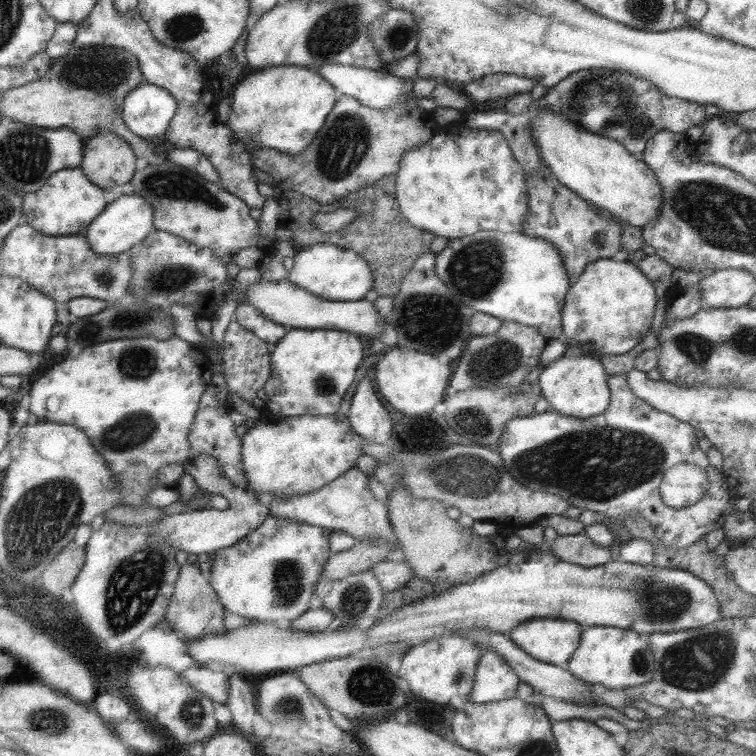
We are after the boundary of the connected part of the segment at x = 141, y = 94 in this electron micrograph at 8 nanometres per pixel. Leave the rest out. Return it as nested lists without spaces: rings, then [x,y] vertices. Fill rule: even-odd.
[[[144,83],[123,101],[123,121],[130,132],[147,141],[161,138],[176,113],[176,100],[155,84]]]

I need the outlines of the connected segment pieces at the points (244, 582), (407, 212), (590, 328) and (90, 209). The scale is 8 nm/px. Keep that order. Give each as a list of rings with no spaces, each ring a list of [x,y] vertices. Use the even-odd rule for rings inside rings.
[[[268,516],[257,530],[248,534],[240,542],[218,550],[214,554],[211,575],[208,578],[208,584],[215,592],[214,598],[220,601],[230,614],[244,616],[251,621],[276,623],[284,618],[292,622],[315,604],[313,599],[315,586],[321,576],[324,563],[331,555],[329,536],[330,531],[316,526]]]
[[[450,124],[450,128],[446,132],[436,134],[428,142],[405,152],[401,158],[400,169],[396,173],[396,186],[395,195],[397,203],[402,213],[402,216],[414,227],[431,232],[436,236],[444,236],[449,239],[460,239],[465,236],[472,236],[476,232],[484,230],[484,232],[498,231],[498,232],[523,232],[523,222],[528,212],[528,191],[527,181],[525,179],[522,167],[519,162],[514,158],[511,148],[508,146],[507,140],[502,136],[501,132],[496,130],[468,130],[464,124]]]
[[[617,257],[591,262],[581,275],[571,281],[562,304],[561,334],[566,336],[565,356],[588,354],[598,359],[605,354],[616,356],[630,352],[649,334],[656,308],[656,293],[651,280],[637,267],[636,263],[622,261]]]
[[[80,168],[54,172],[36,192],[21,194],[22,223],[48,236],[82,235],[88,225],[106,208],[104,189],[92,183]]]

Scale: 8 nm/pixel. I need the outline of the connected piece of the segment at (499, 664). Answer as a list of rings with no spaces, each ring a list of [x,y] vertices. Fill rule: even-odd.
[[[484,650],[475,668],[469,700],[474,704],[498,702],[515,696],[520,679],[496,652]]]

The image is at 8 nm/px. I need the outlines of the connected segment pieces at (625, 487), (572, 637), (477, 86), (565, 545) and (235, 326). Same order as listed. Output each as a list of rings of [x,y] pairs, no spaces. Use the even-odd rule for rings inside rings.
[[[614,375],[607,379],[607,383],[611,401],[605,412],[598,416],[580,420],[550,410],[508,420],[500,442],[494,447],[499,452],[505,469],[517,482],[530,490],[551,492],[567,500],[571,506],[599,512],[601,516],[612,518],[612,521],[621,521],[630,513],[638,513],[640,517],[646,518],[656,539],[666,544],[668,549],[685,550],[708,533],[722,528],[726,517],[732,512],[733,496],[722,471],[709,463],[707,453],[698,446],[699,438],[696,438],[695,428],[640,400],[628,386],[625,375]],[[680,463],[695,464],[705,470],[709,483],[704,496],[694,505],[675,509],[664,504],[659,486],[663,472]]]
[[[532,619],[517,624],[509,636],[535,660],[557,667],[568,668],[566,662],[570,662],[572,654],[579,647],[581,632],[584,628],[577,622],[564,619]]]
[[[496,74],[456,88],[469,100],[485,102],[496,97],[512,98],[519,93],[530,92],[536,85],[536,81],[526,78]]]
[[[584,534],[559,535],[550,544],[545,544],[545,548],[564,562],[584,567],[595,567],[607,563],[614,556],[608,548],[594,544]]]
[[[232,317],[225,334],[223,346],[223,374],[231,394],[238,394],[242,400],[252,403],[258,390],[268,382],[271,375],[271,347],[253,332],[244,328]]]

